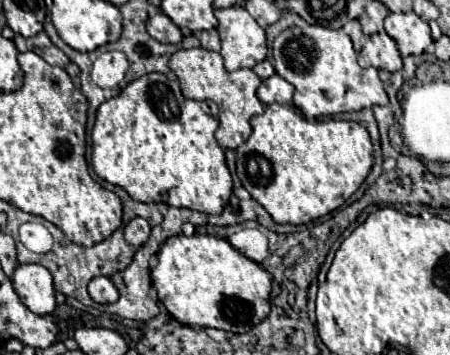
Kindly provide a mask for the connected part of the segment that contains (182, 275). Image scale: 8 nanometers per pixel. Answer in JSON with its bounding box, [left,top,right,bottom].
[151,237,271,333]

